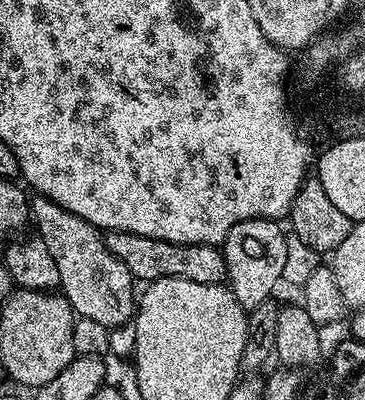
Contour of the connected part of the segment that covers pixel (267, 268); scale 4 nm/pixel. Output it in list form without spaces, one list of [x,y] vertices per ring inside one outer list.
[[[248,219],[239,221],[231,233],[227,233],[223,244],[227,261],[227,286],[239,305],[252,309],[267,301],[272,291],[282,282],[283,265],[286,264],[286,232],[281,232],[282,224],[272,219]]]

